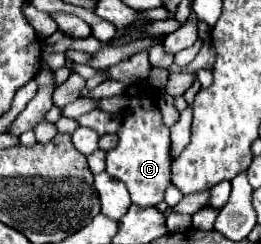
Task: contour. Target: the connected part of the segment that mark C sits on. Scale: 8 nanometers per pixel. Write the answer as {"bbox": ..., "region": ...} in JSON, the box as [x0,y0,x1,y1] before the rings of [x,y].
{"bbox":[106,84,170,208],"region":[[[134,84],[128,88],[130,106],[124,112],[122,128],[118,130],[118,146],[106,154],[106,172],[124,182],[130,198],[140,208],[158,206],[164,200],[164,190],[170,184],[170,130],[164,126],[160,110],[156,108],[158,92],[148,84]]]}

